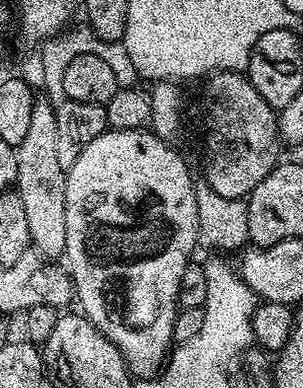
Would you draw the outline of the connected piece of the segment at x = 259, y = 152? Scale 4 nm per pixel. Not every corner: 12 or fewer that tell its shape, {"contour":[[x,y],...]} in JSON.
{"contour":[[236,70],[204,79],[203,182],[248,199],[278,165],[278,111]]}

